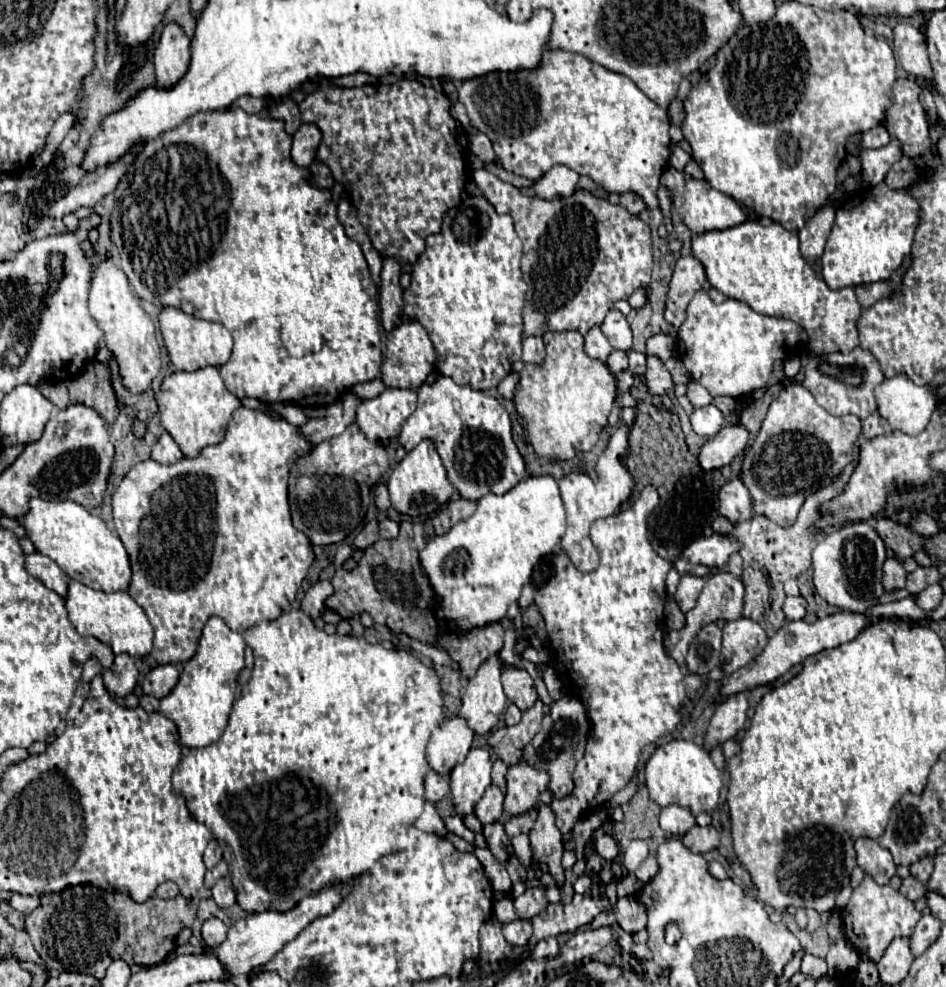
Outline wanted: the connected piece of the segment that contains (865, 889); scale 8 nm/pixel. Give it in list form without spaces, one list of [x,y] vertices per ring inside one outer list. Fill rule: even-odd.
[[[865,874],[863,882],[853,890],[847,906],[841,910],[845,938],[853,942],[853,946],[861,954],[867,954],[871,962],[879,962],[885,948],[891,944],[895,936],[911,936],[919,918],[921,914],[915,910],[911,900],[901,896],[891,886],[879,886],[869,874]]]

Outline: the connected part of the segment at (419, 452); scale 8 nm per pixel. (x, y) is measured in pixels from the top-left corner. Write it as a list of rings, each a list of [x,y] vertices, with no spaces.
[[[421,440],[413,450],[405,454],[405,458],[393,468],[389,476],[389,496],[391,496],[391,506],[407,516],[423,516],[439,510],[441,504],[445,504],[451,494],[455,492],[453,484],[447,478],[447,470],[439,458],[439,452],[433,444],[433,440]]]

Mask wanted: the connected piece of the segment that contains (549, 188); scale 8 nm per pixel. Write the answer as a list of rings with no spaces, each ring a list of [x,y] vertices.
[[[553,166],[533,182],[533,188],[535,188],[535,194],[543,200],[557,200],[557,198],[571,196],[575,192],[577,180],[579,180],[579,174],[573,172],[571,168]]]

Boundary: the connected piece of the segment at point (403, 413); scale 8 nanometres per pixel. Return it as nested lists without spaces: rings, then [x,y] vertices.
[[[387,388],[373,400],[361,400],[355,422],[369,440],[391,440],[401,432],[401,426],[413,414],[415,404],[417,390]]]

